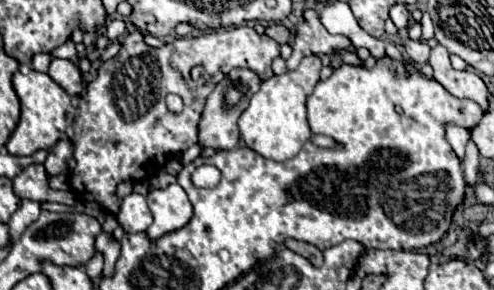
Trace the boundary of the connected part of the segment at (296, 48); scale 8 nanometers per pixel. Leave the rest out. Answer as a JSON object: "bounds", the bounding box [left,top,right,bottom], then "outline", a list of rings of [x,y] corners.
{"bounds":[287,16,351,70],"outline":[[[311,16],[309,22],[297,28],[297,36],[293,42],[293,54],[287,58],[287,68],[295,70],[303,56],[311,54],[333,54],[337,49],[347,49],[351,45],[348,37],[329,34],[317,16]]]}

